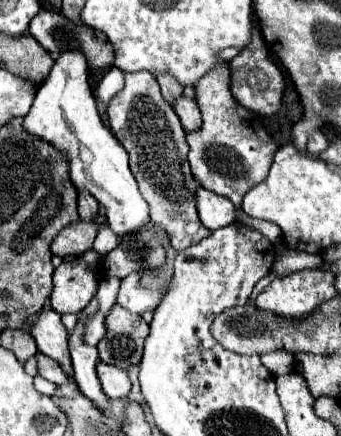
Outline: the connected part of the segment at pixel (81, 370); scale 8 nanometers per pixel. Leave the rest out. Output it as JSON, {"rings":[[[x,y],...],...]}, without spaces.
{"rings":[[[93,298],[85,310],[79,314],[79,322],[75,326],[75,330],[69,336],[69,348],[71,348],[71,360],[73,360],[73,370],[75,370],[75,382],[81,388],[81,392],[93,400],[101,410],[107,408],[107,396],[101,390],[95,366],[99,362],[97,356],[97,348],[89,346],[81,340],[81,332],[85,326],[85,316],[93,316],[93,312],[97,312],[97,298]]]}

